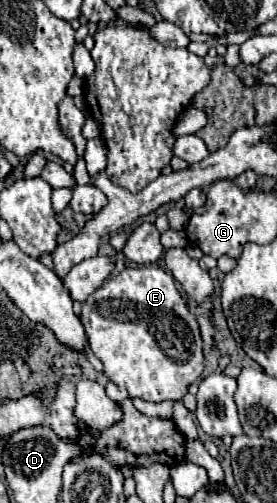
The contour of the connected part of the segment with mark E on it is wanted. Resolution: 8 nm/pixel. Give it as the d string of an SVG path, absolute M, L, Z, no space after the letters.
M158 265L128 267L120 275L110 277L100 289L96 289L88 301L82 303L80 321L86 329L92 353L104 363L106 377L118 387L128 389L130 397L144 401L180 401L188 387L202 375L204 355L202 338L196 317L188 311L174 277Z

